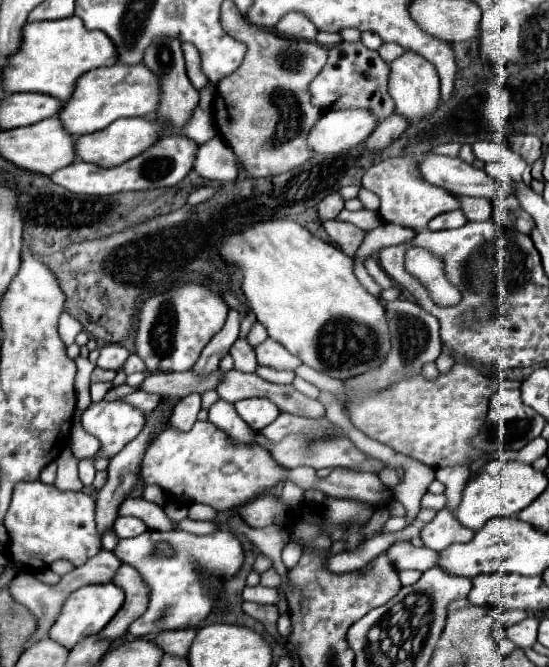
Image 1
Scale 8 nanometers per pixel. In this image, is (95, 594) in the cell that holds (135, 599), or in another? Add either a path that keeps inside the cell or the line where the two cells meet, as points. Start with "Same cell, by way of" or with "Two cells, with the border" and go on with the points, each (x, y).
Two cells, with the border (109, 624), (114, 615), (122, 608), (125, 601), (125, 593), (119, 587), (116, 587), (113, 582)

